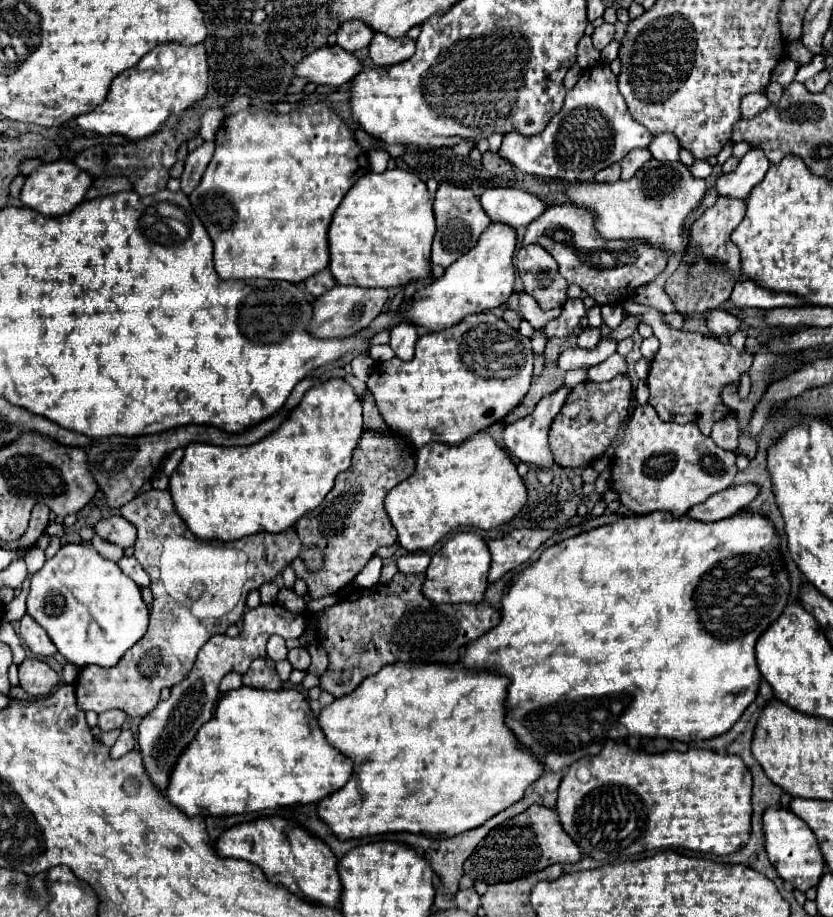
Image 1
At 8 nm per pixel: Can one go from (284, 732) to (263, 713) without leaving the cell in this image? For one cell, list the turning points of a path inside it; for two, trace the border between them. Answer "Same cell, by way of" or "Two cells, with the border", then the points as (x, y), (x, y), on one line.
Same cell, by way of (266, 726)

